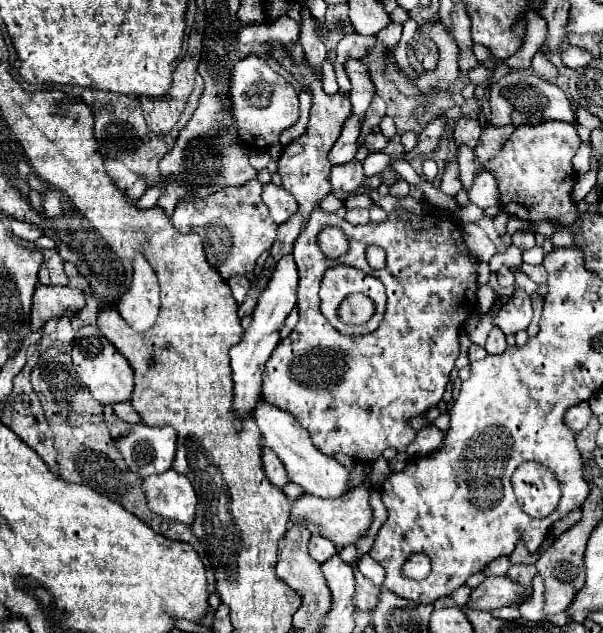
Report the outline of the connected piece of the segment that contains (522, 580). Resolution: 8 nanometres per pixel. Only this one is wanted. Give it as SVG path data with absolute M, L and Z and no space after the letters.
M517 564L517 566L511 566L511 568L509 568L507 576L509 576L513 582L519 582L519 584L525 588L521 602L527 602L527 600L531 598L531 594L533 594L533 584L531 584L531 582L533 582L535 574L537 574L535 566L521 566L521 564Z

